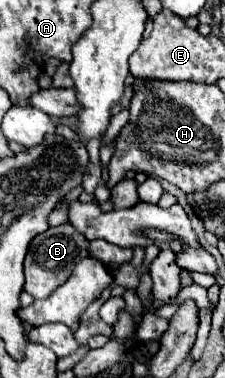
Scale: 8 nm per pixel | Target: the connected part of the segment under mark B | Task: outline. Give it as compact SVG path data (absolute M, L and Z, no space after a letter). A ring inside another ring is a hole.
M62 224L38 234L32 240L32 246L28 248L24 260L24 272L26 272L24 290L34 298L48 298L50 292L54 292L62 282L66 282L78 260L86 256L88 256L88 240L82 238L82 234L78 234L70 224Z

